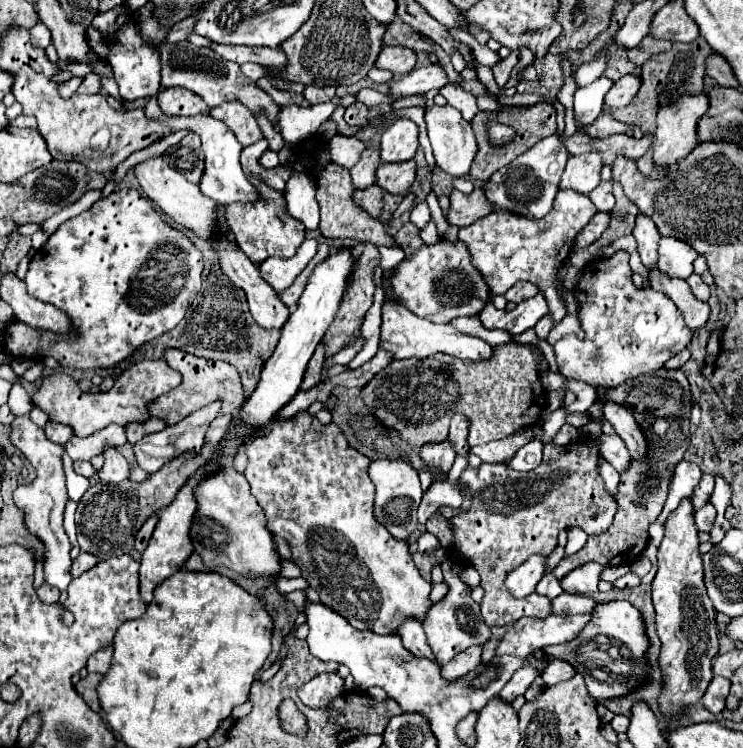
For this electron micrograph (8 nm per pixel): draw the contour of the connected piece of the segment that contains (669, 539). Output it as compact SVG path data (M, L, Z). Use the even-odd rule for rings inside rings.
M683 499L665 521L665 537L657 549L657 575L653 579L653 605L657 619L657 635L661 639L659 669L663 691L659 705L669 719L687 705L697 705L705 693L713 671L711 661L719 653L717 625L713 621L713 605L703 583L703 565L699 553L697 525L693 519L691 499Z

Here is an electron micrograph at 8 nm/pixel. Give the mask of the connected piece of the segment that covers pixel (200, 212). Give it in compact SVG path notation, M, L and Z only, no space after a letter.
M153 157L153 159L147 159L147 161L139 163L139 165L135 165L133 173L135 173L141 189L145 191L145 195L151 201L155 201L165 215L169 215L177 225L185 225L191 233L195 233L201 239L209 241L209 237L213 233L213 225L217 221L217 211L215 211L217 205L209 197L205 197L201 193L199 185L189 183L179 171L171 169L163 161L163 157Z

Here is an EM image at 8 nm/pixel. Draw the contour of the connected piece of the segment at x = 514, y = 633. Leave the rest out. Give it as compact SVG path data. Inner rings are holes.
M591 613L585 615L549 615L547 619L535 619L535 617L521 617L521 621L515 621L507 633L503 635L503 641L497 647L497 655L517 655L525 657L525 653L533 653L545 645L559 645L565 641L573 641L577 633L589 623Z

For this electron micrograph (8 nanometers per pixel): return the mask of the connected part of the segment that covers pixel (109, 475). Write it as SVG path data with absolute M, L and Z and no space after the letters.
M105 449L105 465L99 471L99 481L121 483L129 479L129 463L117 449Z

